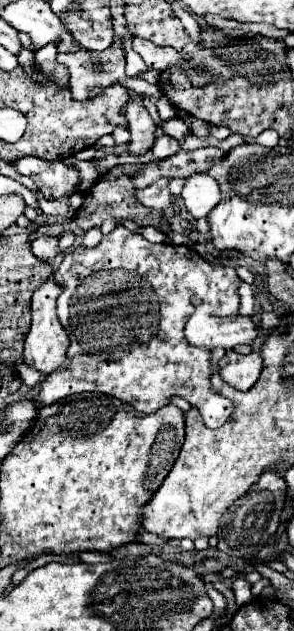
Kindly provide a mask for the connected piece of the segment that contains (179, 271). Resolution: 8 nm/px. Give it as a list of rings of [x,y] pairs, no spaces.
[[[115,227],[111,233],[103,235],[97,247],[75,247],[67,253],[55,273],[55,283],[63,287],[57,299],[57,317],[71,345],[65,363],[41,383],[39,403],[55,403],[75,393],[95,391],[117,397],[141,413],[155,413],[169,403],[167,399],[171,395],[179,395],[201,411],[203,423],[211,429],[221,427],[229,419],[233,403],[213,393],[209,387],[211,350],[190,346],[184,336],[184,326],[197,305],[211,307],[217,317],[239,313],[237,285],[241,279],[233,267],[213,265],[187,245],[155,245],[127,227]]]

